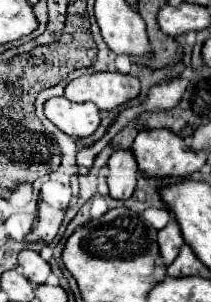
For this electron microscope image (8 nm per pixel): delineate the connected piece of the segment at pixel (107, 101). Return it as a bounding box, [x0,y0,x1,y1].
[65,72,139,112]

